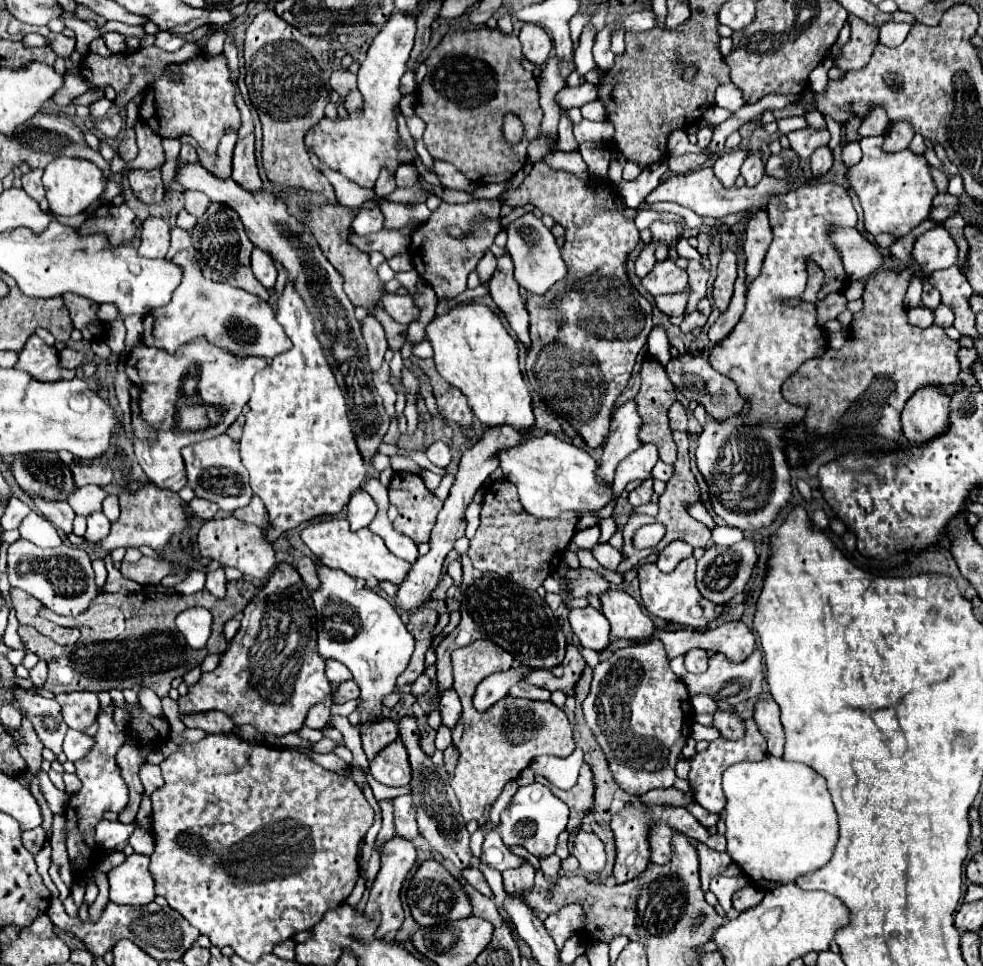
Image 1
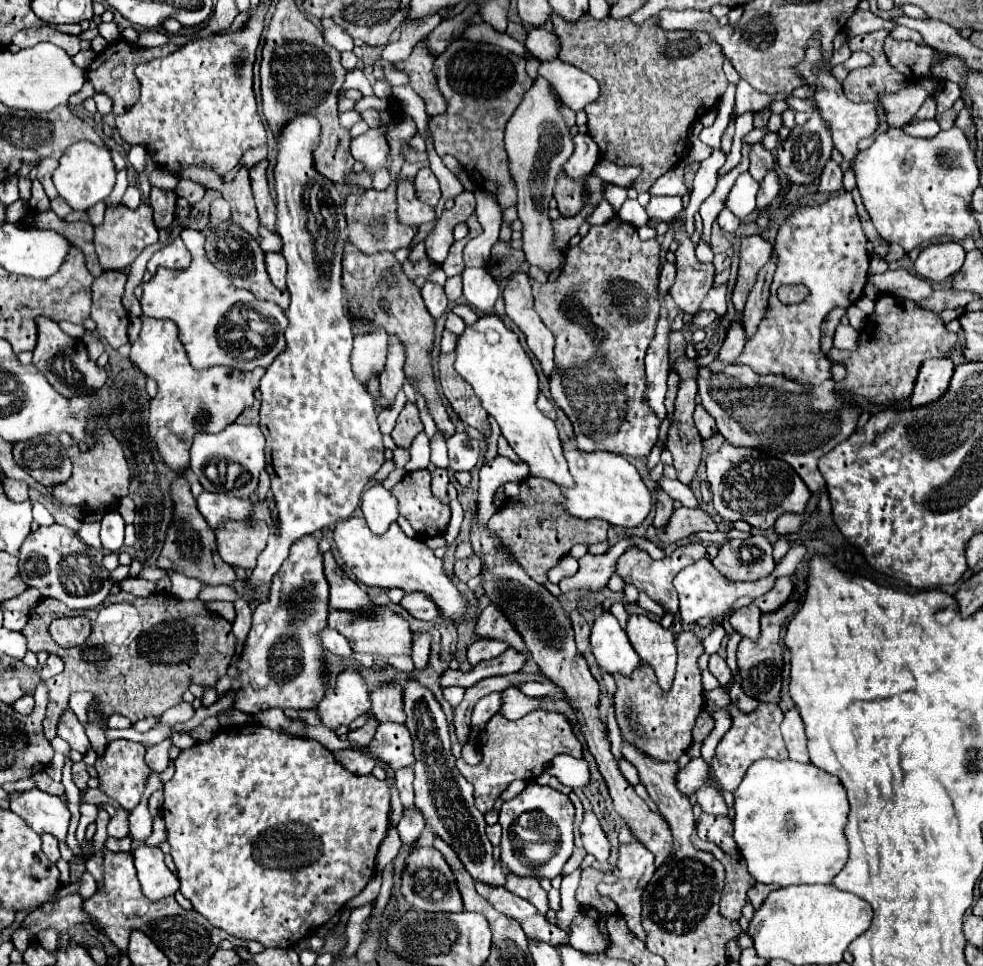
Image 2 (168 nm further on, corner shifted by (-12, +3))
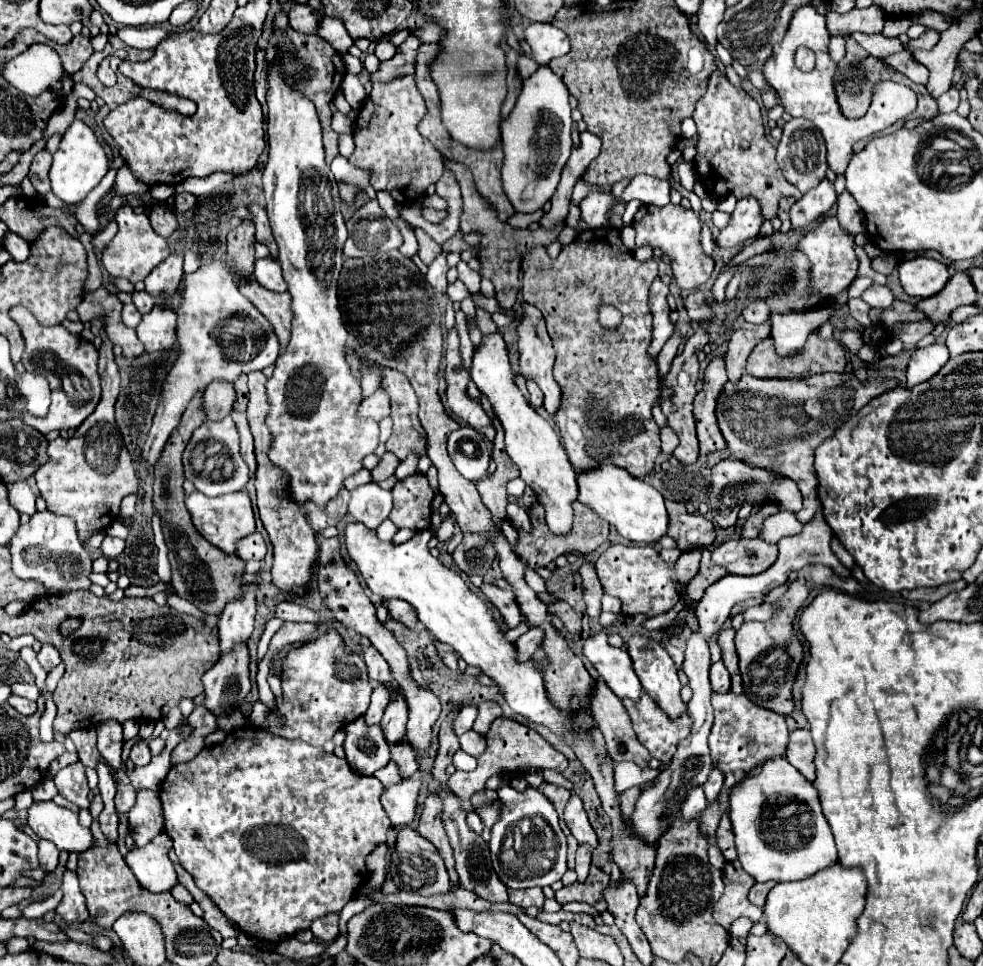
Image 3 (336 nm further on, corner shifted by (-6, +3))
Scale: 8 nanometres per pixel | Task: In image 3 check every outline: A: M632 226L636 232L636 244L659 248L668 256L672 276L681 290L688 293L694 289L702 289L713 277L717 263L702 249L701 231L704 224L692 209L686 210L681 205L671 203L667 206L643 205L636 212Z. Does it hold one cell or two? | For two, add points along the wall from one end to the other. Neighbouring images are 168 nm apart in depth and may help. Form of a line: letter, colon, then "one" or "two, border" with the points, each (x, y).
A: one

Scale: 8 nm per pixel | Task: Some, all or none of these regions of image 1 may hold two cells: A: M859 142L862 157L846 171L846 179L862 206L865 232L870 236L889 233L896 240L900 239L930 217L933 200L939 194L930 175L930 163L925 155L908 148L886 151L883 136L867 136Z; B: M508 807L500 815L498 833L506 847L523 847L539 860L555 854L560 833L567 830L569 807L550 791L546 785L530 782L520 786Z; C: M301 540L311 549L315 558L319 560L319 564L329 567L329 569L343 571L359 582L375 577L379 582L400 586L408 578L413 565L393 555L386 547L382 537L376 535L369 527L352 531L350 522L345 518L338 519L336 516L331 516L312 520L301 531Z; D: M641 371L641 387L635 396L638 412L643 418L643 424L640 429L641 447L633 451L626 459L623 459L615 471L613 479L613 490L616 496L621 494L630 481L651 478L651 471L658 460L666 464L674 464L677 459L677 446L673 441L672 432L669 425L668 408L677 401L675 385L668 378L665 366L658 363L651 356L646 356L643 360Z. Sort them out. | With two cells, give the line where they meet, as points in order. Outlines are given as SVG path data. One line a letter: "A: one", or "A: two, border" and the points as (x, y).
A: one
B: one
C: one
D: two, border (643, 443), (651, 442), (656, 447), (660, 459)

